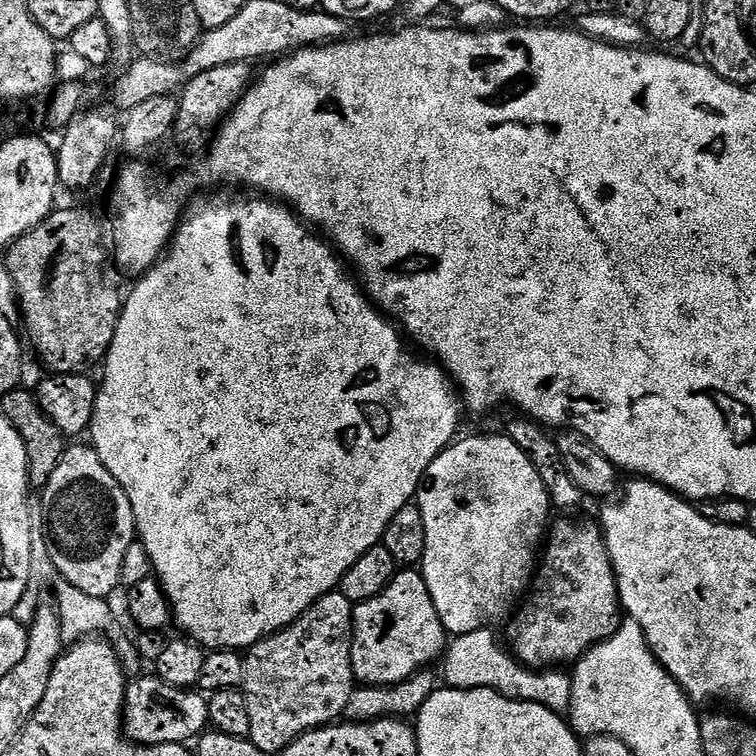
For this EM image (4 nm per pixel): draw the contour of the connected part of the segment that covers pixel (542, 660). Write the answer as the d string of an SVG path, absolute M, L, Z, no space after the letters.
M560 518L555 524L556 521L547 533L546 547L543 549L532 587L507 625L507 643L512 655L533 670L552 670L557 666L564 666L560 664L571 665L578 661L596 645L609 640L620 629L622 619L616 572L612 569L604 546L603 531L595 523L575 524L572 518Z

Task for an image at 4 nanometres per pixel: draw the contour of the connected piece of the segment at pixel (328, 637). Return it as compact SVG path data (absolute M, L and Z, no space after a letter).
M329 592L291 628L253 644L243 657L242 699L249 714L247 739L263 754L283 753L300 736L335 725L344 716L354 687L353 611L354 605L341 592Z

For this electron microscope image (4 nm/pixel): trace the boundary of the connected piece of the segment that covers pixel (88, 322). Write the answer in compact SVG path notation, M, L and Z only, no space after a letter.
M64 208L53 211L48 220L42 222L25 236L19 236L6 248L6 259L10 278L16 287L16 298L20 302L22 325L32 339L32 348L40 360L57 377L87 373L107 356L116 323L120 320L122 295L108 281L104 269L104 252L100 249L100 224L84 208Z

